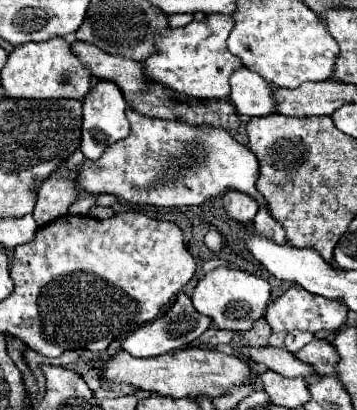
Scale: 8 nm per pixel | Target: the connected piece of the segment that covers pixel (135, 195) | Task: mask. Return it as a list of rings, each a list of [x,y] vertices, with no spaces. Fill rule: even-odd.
[[[127,109],[127,119],[131,123],[129,137],[105,149],[105,153],[97,159],[85,159],[77,169],[77,185],[83,187],[91,195],[109,193],[121,197],[129,203],[151,203],[161,207],[183,207],[183,205],[201,205],[207,199],[219,197],[229,189],[237,189],[241,193],[257,199],[259,205],[267,205],[263,195],[255,189],[255,179],[259,177],[257,157],[237,143],[225,129],[197,129],[179,121],[165,121],[139,115],[135,109]]]

